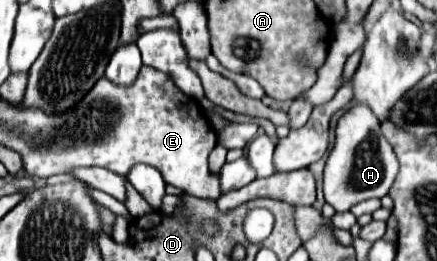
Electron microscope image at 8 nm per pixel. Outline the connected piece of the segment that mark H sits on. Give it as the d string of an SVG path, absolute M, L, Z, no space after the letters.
M353 105L337 123L335 145L325 165L323 193L325 201L335 211L349 211L355 203L387 195L397 175L397 159L391 145L381 137L379 119L371 113L367 105Z

